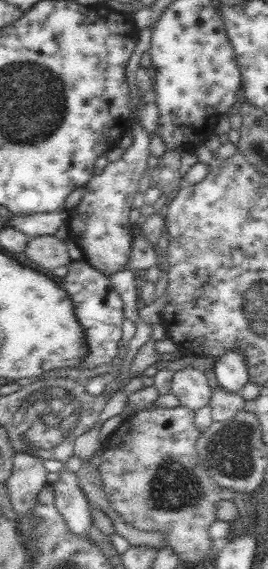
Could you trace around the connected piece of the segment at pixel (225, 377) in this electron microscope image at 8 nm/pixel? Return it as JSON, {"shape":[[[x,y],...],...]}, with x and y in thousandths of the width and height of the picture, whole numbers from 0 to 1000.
{"shape":[[[858,615],[806,629],[802,654],[813,678],[854,691],[892,691],[929,671],[914,627],[888,615]]]}

